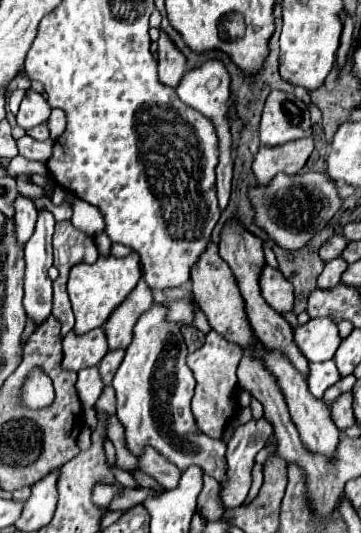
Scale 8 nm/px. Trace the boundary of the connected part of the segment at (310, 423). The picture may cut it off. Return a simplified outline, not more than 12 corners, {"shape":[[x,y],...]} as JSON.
{"shape":[[262,353],[302,445],[334,461],[340,431],[282,353]]}

